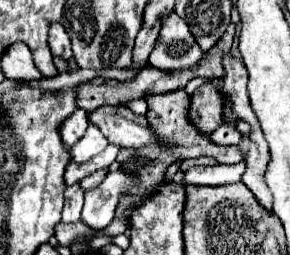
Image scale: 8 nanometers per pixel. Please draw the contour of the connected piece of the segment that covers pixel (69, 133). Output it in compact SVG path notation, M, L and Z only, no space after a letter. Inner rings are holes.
M75 110L71 116L67 116L61 126L59 126L59 132L61 132L61 138L67 146L73 146L75 142L79 142L87 130L89 122L87 122L87 112L85 110Z

